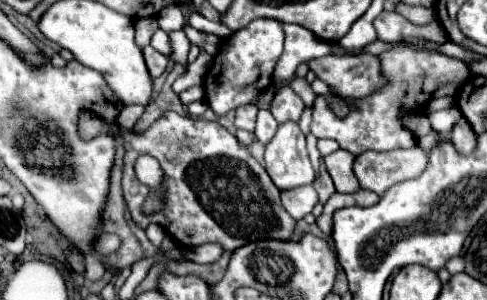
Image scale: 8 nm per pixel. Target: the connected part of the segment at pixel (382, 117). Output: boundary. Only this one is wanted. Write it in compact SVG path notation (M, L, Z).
M394 48L390 52L380 54L384 74L388 76L388 86L382 90L360 98L350 100L352 112L346 118L336 118L322 96L316 96L312 104L312 124L310 130L316 138L332 138L340 144L340 148L358 156L366 150L390 152L396 148L412 148L412 134L402 128L402 116L410 112L410 106L422 108L426 106L430 94L442 84L460 84L470 76L466 64L456 58L448 58L430 50L412 50L412 48Z

